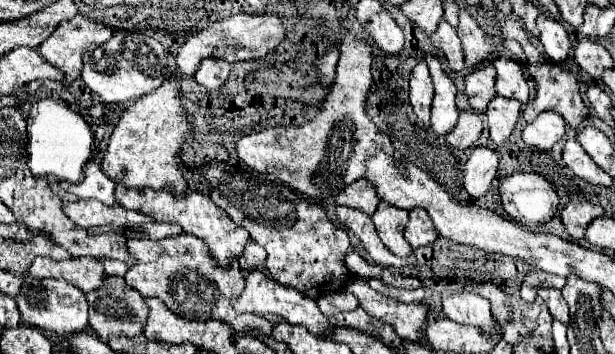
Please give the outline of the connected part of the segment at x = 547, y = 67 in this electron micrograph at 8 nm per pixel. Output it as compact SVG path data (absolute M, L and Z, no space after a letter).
M506 18L506 20L500 24L500 32L502 32L502 36L512 38L512 40L516 40L516 42L522 44L522 48L524 48L524 52L526 52L526 56L528 56L526 70L528 70L528 74L530 74L530 76L534 78L534 82L536 82L536 98L534 98L532 102L528 102L528 104L524 106L524 110L522 110L524 120L526 120L526 122L532 122L540 112L552 108L552 110L556 110L556 112L560 112L560 114L564 116L564 120L566 120L566 124L568 124L570 128L578 128L578 126L582 124L582 120L586 118L588 108L584 106L584 102L582 102L582 98L580 98L580 90L578 90L578 82L576 82L574 74L572 74L570 70L564 70L560 64L536 60L536 48L530 44L524 26L522 26L516 18Z

